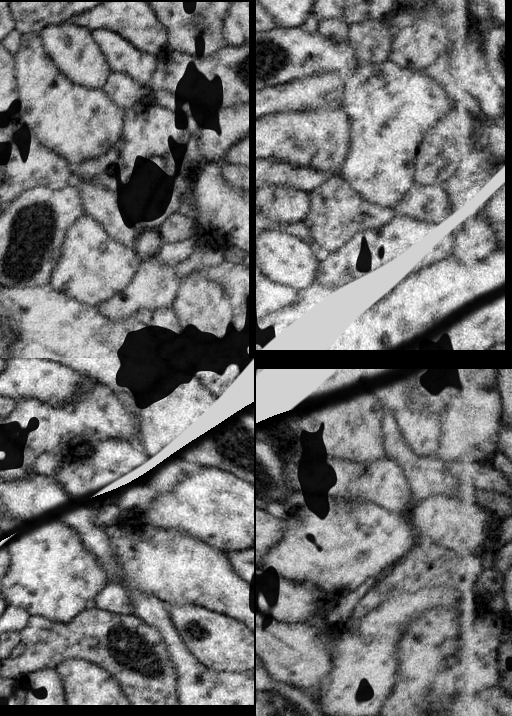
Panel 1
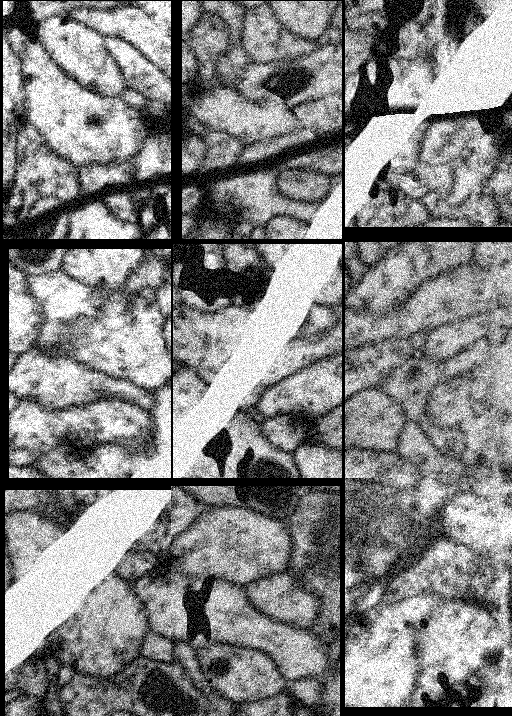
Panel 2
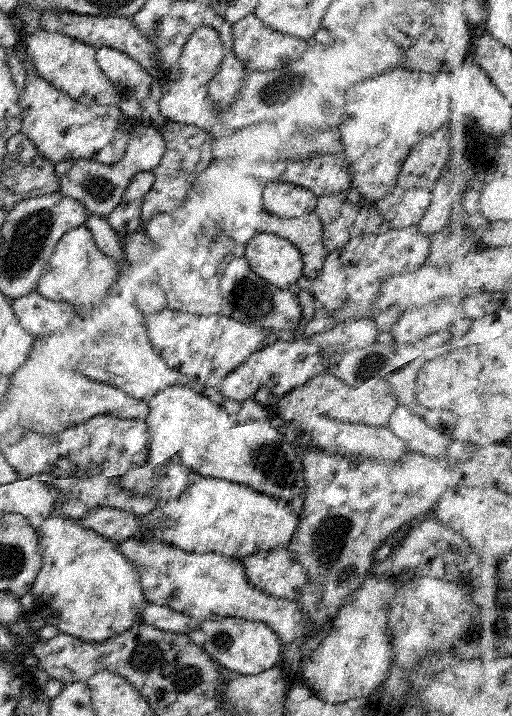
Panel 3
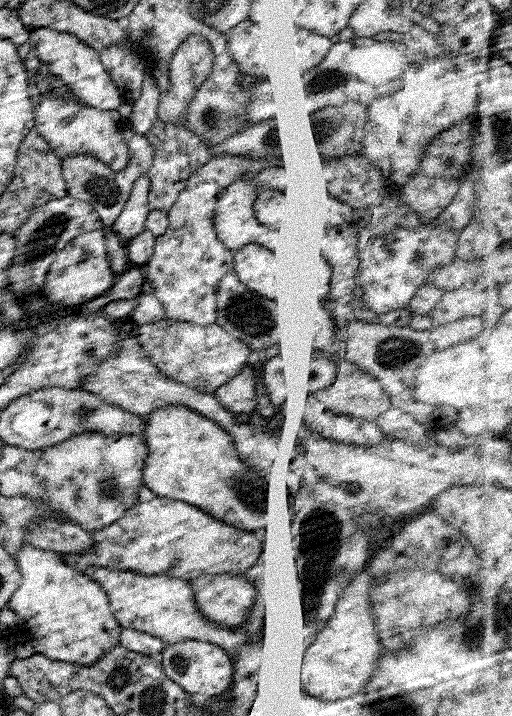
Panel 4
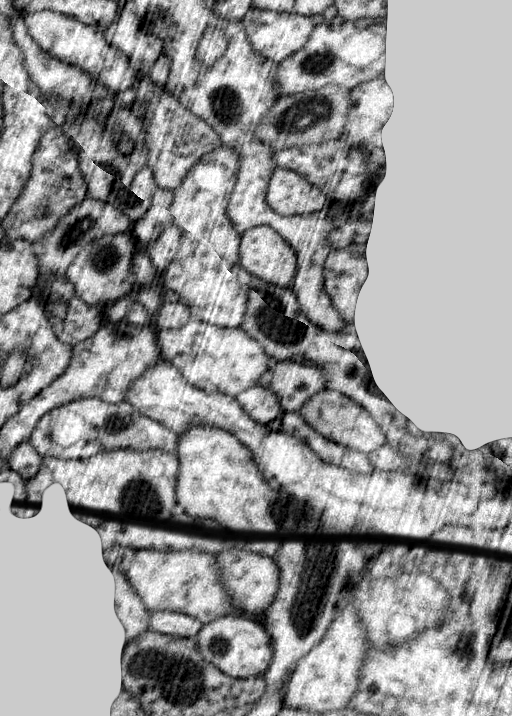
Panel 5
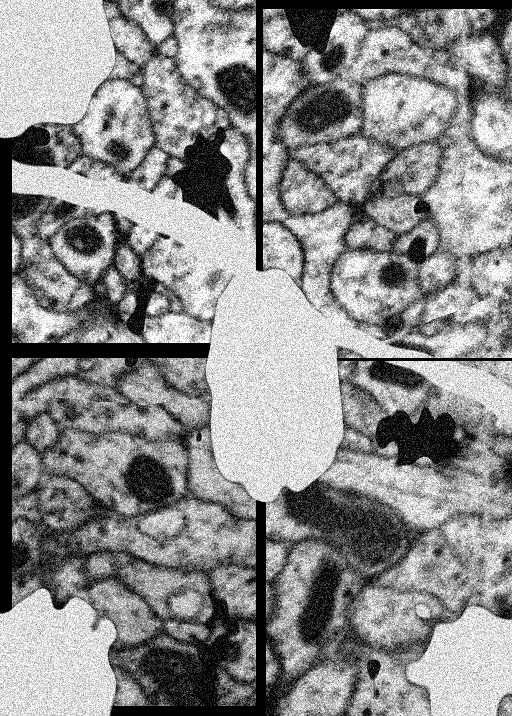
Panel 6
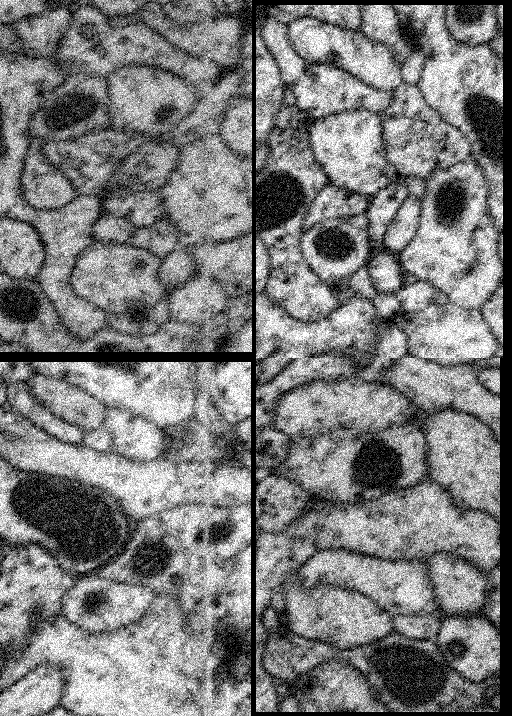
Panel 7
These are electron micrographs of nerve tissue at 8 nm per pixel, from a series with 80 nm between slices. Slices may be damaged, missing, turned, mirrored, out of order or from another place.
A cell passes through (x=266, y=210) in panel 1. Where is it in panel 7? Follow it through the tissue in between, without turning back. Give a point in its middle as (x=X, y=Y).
(x=42, y=186)

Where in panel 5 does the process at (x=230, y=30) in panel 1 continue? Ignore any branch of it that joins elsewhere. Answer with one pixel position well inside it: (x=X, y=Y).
(x=275, y=37)

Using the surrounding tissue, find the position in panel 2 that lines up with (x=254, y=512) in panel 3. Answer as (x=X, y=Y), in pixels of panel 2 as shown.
(x=253, y=539)

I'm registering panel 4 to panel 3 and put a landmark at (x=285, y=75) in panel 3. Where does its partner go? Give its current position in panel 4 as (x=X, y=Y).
(x=311, y=76)

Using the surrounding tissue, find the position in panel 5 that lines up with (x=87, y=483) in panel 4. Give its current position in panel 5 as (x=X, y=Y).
(x=117, y=496)

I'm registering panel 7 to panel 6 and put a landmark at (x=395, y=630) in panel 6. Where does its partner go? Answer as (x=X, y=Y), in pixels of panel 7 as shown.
(x=115, y=622)

